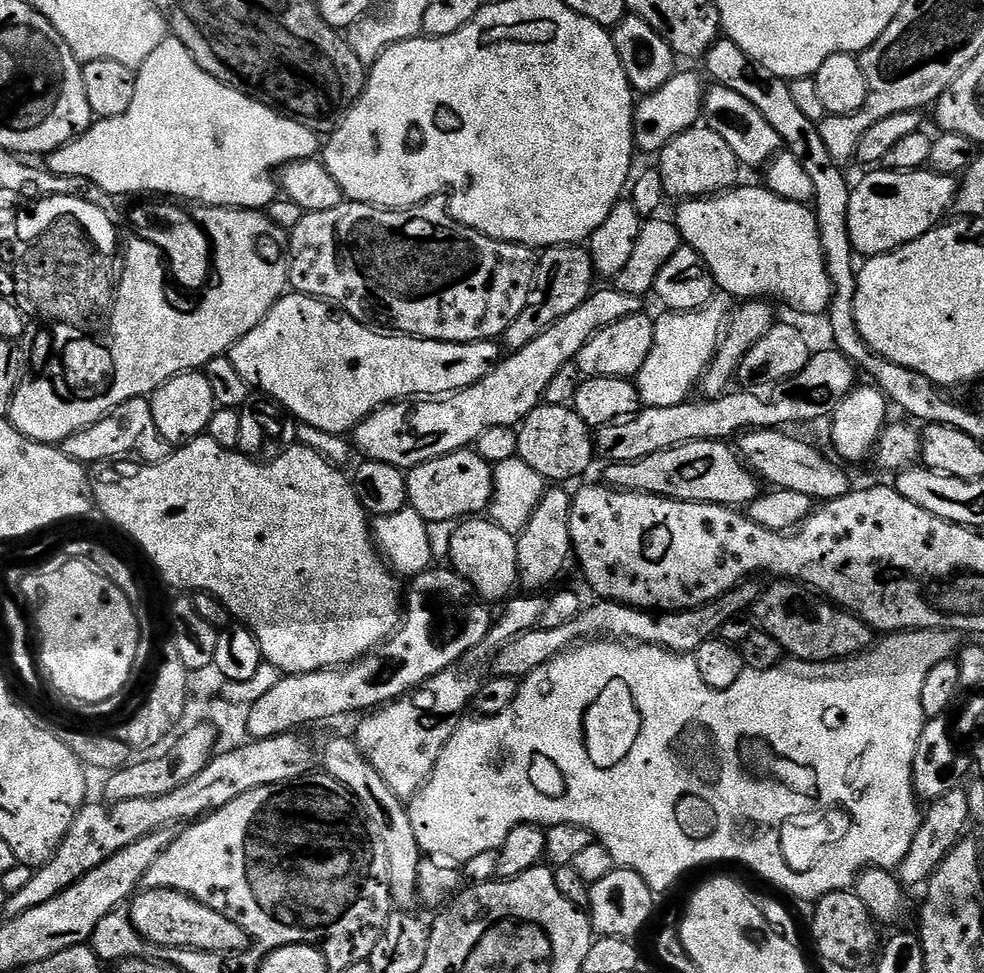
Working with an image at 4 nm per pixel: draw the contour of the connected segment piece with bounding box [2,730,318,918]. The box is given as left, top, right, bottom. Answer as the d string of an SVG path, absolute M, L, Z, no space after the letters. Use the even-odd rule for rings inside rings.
M293 730L286 734L278 734L274 738L245 742L240 748L228 754L215 754L208 765L190 782L182 782L178 790L170 794L162 794L154 798L130 798L112 803L85 803L84 807L72 819L70 830L60 840L56 852L40 868L33 871L30 882L22 886L22 890L11 893L8 901L2 906L5 917L26 914L26 910L34 910L34 906L42 906L42 902L50 902L58 894L62 894L72 884L76 884L90 870L94 870L102 862L106 862L118 850L126 850L134 842L146 838L146 834L154 834L163 828L172 828L183 822L195 822L201 816L216 812L226 802L234 802L234 798L242 798L250 790L258 790L262 786L275 784L291 784L307 777L313 771L312 763L318 760L318 752L306 737Z

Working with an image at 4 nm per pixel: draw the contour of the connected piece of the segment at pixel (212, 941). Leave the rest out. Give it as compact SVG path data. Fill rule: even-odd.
M150 888L133 895L130 900L130 928L145 945L154 944L159 948L189 948L199 952L231 952L239 954L250 944L246 930L230 918L210 910L202 902L185 892L169 888Z

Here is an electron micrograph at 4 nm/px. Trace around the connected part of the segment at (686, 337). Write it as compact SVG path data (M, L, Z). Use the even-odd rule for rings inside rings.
M721 293L696 312L662 312L655 317L654 344L650 357L636 375L641 403L645 407L661 408L685 403L688 394L704 377L719 348L719 338L734 307L733 299Z

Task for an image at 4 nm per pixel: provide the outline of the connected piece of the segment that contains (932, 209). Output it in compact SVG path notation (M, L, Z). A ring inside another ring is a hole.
M931 170L869 172L872 173L860 185L852 188L848 215L852 251L861 257L881 256L906 246L937 227L947 217L944 215L953 211L958 191L955 176L943 176Z

